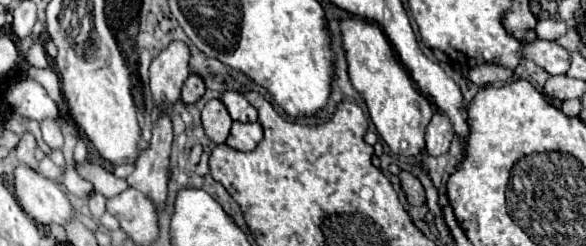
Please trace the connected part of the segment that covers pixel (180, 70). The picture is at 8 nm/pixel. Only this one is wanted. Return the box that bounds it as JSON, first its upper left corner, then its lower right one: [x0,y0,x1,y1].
[150,42,190,108]

